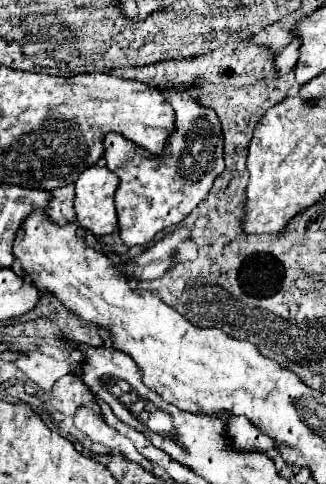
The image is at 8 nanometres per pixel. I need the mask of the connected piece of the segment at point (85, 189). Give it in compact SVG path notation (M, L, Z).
M90 166L76 180L76 220L94 236L106 236L118 228L114 210L116 186L118 178L106 166Z

